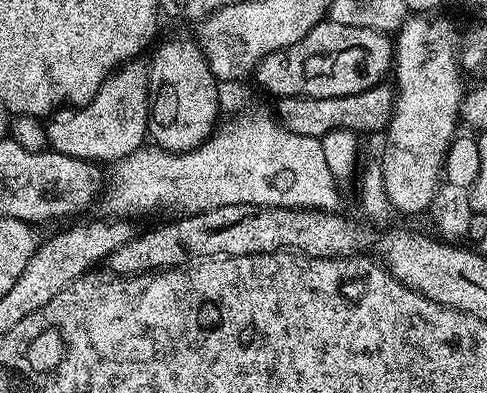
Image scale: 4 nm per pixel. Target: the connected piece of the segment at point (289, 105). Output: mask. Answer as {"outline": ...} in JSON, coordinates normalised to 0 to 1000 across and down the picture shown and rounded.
{"outline":[[[782,206],[756,232],[727,237],[710,247],[628,247],[626,242],[595,242],[573,254],[567,282],[575,290],[573,310],[589,333],[602,333],[608,344],[626,344],[655,354],[678,328],[708,323],[733,338],[745,333],[780,333],[795,326],[805,305],[805,267],[809,232],[795,209]]]}

